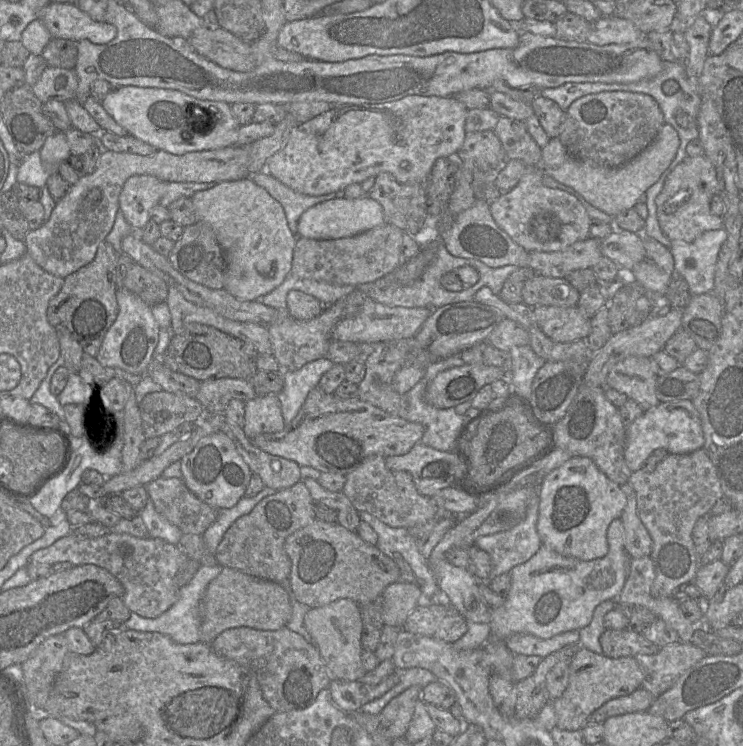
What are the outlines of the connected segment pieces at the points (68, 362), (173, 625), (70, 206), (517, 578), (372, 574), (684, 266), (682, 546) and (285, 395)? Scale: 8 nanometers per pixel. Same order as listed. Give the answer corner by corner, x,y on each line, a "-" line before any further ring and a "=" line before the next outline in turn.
59,335
61,356
65,360
65,367
70,372
78,372
80,376
92,382
96,388
103,387
112,377
113,368
105,368
96,357
84,352
81,344
70,336
=
201,565
194,577
179,589
176,602
157,618
144,618
131,612
129,619
124,623
124,629
140,632
158,632
169,636
178,644
193,644
201,641
201,602
208,584
215,579
223,567
215,565
=
239,145
183,155
155,151
152,155
141,156
103,150
96,170
90,175
82,175
75,184
70,186
67,194
56,202
49,220
40,228
26,234
23,240
26,253
48,273
66,278
91,263
95,258
98,247
113,228
119,211
119,196
130,177
150,175
163,182
236,181
250,177
249,160
249,146
=
614,519
607,530
608,553
594,560
583,561
565,557
542,544
539,550
525,563
512,568
511,588
502,606
492,609
490,639
482,647
483,665
491,672
509,676
514,654
507,648
505,640
514,634
531,634
541,639
548,639
557,634
580,630
590,624
595,608
603,601
616,600
627,578
627,567
631,560
624,548
624,528
621,520
=
314,519
289,535
284,549
291,560
288,578
291,597
309,608
325,606
339,599
350,599
359,605
379,601
385,588
400,578
400,569
393,559
338,522
=
721,228
704,232
692,243
671,241
670,251
674,259
675,274
687,281
692,296
713,292
718,254
726,239
727,232
=
701,448
690,454
669,454
653,472
632,472
628,483
636,494
638,516
652,539
655,579
650,593
654,598
673,597
677,587
694,582
701,565
692,531
696,521
711,515
712,507
724,495
717,471
=
323,357
305,364
298,370
284,372
284,387
277,397
286,425
297,416
309,392
318,386
321,377
333,365
331,360

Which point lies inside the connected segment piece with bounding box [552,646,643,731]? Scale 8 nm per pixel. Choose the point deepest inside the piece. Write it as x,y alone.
594,679

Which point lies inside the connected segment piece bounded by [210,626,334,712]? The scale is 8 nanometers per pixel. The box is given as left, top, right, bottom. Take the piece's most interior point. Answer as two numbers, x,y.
290,671

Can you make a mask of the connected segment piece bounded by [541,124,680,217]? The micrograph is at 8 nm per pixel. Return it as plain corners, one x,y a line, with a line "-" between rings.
664,124
656,139
634,159
619,168
584,162
571,156
558,137
549,139
542,148
541,168
544,173
578,192
589,204
615,217
633,208
638,199
655,184
676,156
680,139
673,126

